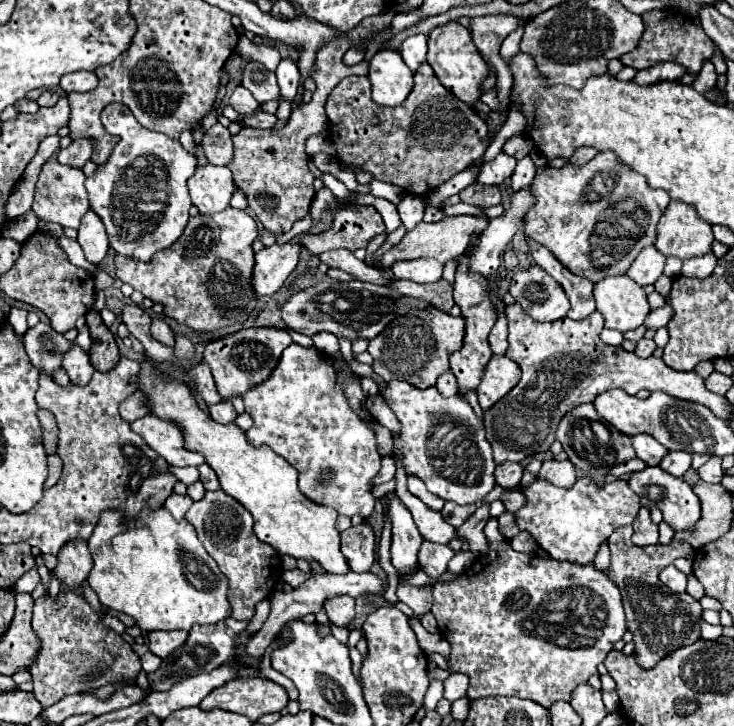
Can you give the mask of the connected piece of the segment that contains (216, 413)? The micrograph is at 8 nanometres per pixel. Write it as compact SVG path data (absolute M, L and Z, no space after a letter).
M222 399L220 403L214 403L214 405L208 405L208 413L214 421L218 423L230 423L236 419L236 411L230 403L230 399Z

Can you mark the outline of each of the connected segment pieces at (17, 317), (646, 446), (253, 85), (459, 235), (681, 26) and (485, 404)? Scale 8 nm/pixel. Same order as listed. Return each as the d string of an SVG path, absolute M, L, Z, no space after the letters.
M12 307L12 309L10 309L10 313L8 313L8 321L10 321L10 325L12 325L18 333L24 333L24 331L28 329L26 315L28 315L28 311L18 309L18 307Z
M642 433L642 435L634 435L630 439L632 439L632 447L634 447L636 455L648 465L658 465L662 455L666 455L666 449L650 435Z
M248 61L246 71L242 73L242 85L254 95L258 103L266 103L270 99L280 97L280 87L276 81L276 73L268 71L262 63Z
M460 215L460 217L444 217L436 223L418 223L412 231L408 231L398 245L394 245L384 257L382 257L382 267L390 267L394 261L400 259L436 259L440 263L446 263L454 255L462 255L462 251L468 247L470 237L478 235L486 229L488 219L486 217L474 217L474 215Z
M656 9L656 11L644 13L642 17L646 23L646 31L644 31L638 47L620 57L620 61L624 65L636 67L636 69L646 69L660 61L676 61L676 63L684 65L688 69L688 73L698 73L702 67L702 61L712 57L716 45L706 37L702 27L696 27L690 21L688 15L678 17L678 11L674 11L674 9L660 9L660 11Z
M494 355L486 367L486 375L478 385L478 403L486 411L500 401L520 379L520 367L508 357Z

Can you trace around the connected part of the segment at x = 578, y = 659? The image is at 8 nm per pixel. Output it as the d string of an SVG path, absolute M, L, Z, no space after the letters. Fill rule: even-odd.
M502 533L500 537L490 537L488 551L476 557L468 571L452 581L436 583L432 597L432 613L438 621L438 631L452 645L450 671L470 677L470 699L510 695L536 701L542 707L550 707L556 701L570 701L572 691L586 683L590 675L598 673L596 667L626 633L622 595L606 571L598 571L594 563L580 565L540 557L538 553L514 551ZM554 595L558 595L558 599L552 603L550 599Z

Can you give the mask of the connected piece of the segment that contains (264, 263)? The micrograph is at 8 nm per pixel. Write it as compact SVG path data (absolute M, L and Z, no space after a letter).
M298 235L284 245L264 247L262 251L256 253L256 263L252 271L252 289L258 297L272 295L284 285L288 275L298 265L300 249L302 245Z

